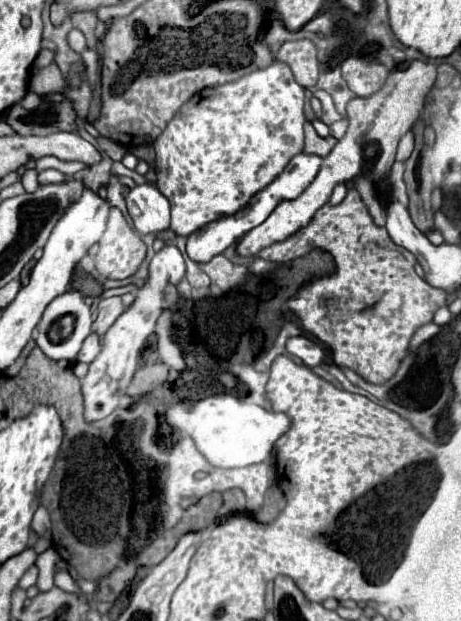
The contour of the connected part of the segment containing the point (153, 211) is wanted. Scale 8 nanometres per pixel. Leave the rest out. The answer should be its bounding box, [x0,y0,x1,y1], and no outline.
[126,184,170,234]

